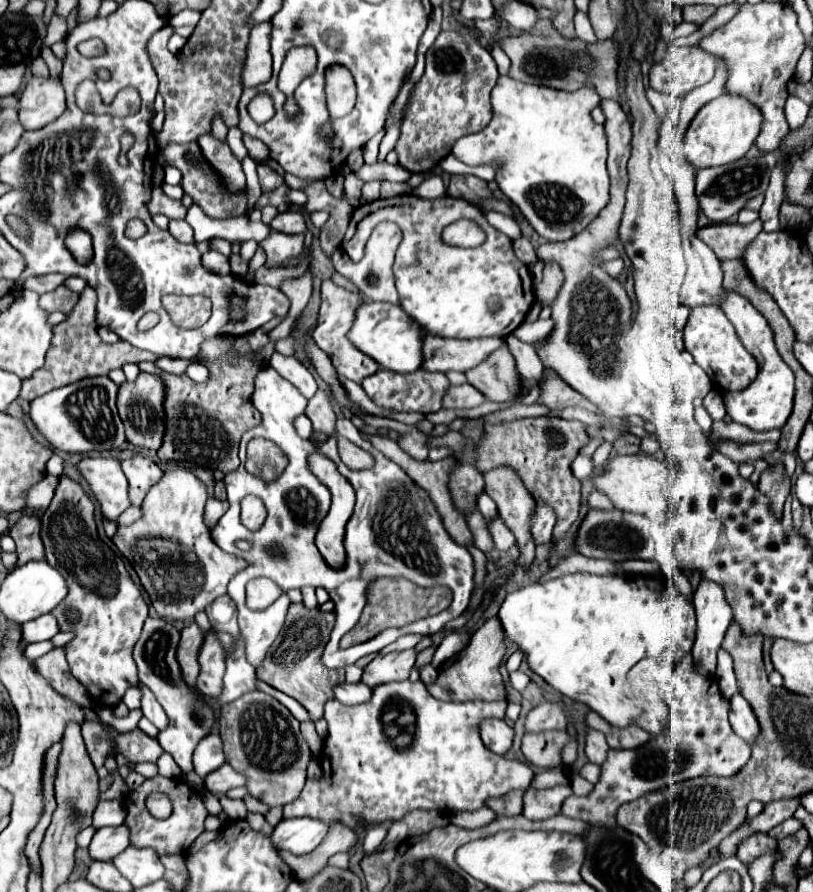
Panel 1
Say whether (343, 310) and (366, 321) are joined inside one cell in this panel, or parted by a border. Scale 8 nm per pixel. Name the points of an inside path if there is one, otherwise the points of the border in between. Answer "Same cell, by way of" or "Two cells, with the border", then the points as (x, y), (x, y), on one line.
Two cells, with the border (367, 300), (360, 307), (360, 310), (357, 310), (355, 321), (348, 333), (349, 340), (357, 347)

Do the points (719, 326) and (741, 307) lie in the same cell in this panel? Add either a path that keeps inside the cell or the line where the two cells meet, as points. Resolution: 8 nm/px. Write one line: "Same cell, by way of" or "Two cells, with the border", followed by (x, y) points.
Two cells, with the border (720, 307), (725, 316), (731, 321), (731, 324), (733, 324), (743, 346), (758, 362), (758, 374), (750, 386), (747, 386), (744, 390), (723, 393)

